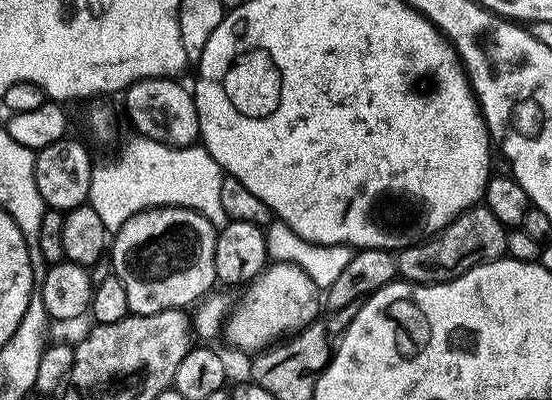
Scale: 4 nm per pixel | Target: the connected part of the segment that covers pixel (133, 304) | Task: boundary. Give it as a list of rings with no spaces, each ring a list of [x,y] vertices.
[[[148,208],[139,214],[135,214],[127,222],[123,222],[123,226],[117,232],[112,233],[111,236],[111,260],[113,256],[111,272],[112,275],[119,278],[119,282],[123,282],[123,286],[127,290],[127,306],[130,313],[135,316],[146,316],[147,314],[159,314],[163,310],[175,310],[176,308],[185,310],[210,295],[214,291],[213,284],[216,285],[218,283],[218,278],[215,274],[215,242],[217,241],[217,233],[218,229],[214,228],[211,222],[207,222],[207,218],[203,218],[203,214],[186,208]]]

